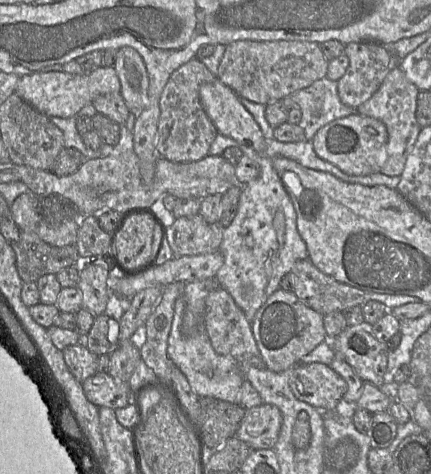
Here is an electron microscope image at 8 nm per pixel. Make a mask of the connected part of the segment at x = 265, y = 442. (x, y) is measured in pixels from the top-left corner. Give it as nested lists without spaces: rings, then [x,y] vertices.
[[[261,404],[246,409],[246,414],[235,434],[253,450],[273,449],[277,443],[283,416],[274,405]]]

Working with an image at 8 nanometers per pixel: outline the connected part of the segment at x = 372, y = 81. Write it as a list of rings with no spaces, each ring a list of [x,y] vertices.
[[[353,42],[345,45],[349,66],[337,81],[338,96],[343,104],[357,109],[380,88],[396,59],[376,42]]]

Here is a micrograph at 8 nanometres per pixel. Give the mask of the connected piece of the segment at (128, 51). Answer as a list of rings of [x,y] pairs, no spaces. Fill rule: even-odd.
[[[122,47],[116,52],[114,68],[120,80],[120,93],[130,112],[137,116],[148,100],[149,77],[140,54],[132,47]]]

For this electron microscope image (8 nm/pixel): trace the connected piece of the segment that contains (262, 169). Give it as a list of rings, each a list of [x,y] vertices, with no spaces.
[[[239,97],[240,102],[251,113],[266,139],[265,153],[259,153],[247,145],[241,145],[234,139],[219,134],[210,146],[209,155],[222,155],[229,147],[239,147],[243,155],[256,162],[259,166],[258,177],[242,186],[238,211],[232,223],[223,230],[223,241],[220,251],[224,264],[218,270],[215,278],[234,299],[243,311],[247,320],[252,323],[259,308],[280,288],[282,277],[292,272],[294,264],[299,260],[309,259],[306,243],[297,230],[297,217],[294,205],[287,193],[279,175],[272,165],[271,158],[276,155],[294,160],[304,167],[327,172],[348,183],[358,183],[365,186],[384,185],[396,189],[400,176],[390,177],[381,173],[366,176],[351,176],[337,166],[327,162],[314,151],[311,141],[279,142],[274,137],[274,129],[265,117],[266,105]]]

